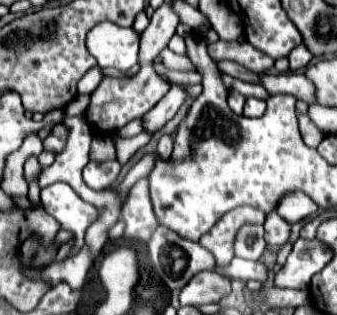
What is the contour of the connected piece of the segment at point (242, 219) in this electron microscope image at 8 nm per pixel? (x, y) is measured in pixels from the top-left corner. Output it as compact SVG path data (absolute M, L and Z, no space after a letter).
M250 206L236 208L224 214L220 222L200 238L202 246L214 254L216 264L230 264L230 260L234 258L234 240L238 228L242 228L244 224L264 224L264 212Z

